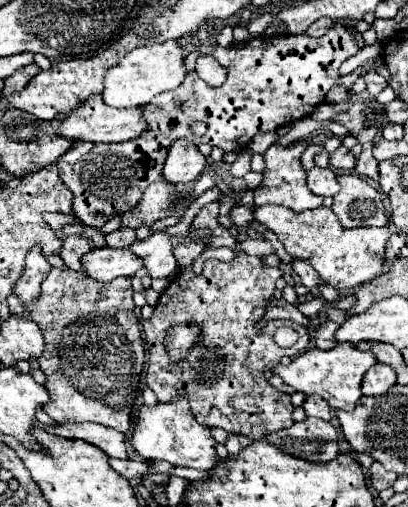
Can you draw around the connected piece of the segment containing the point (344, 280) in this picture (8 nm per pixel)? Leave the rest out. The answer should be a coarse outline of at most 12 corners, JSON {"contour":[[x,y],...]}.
{"contour":[[329,207],[253,213],[335,289],[385,269],[387,227],[345,229]]}

